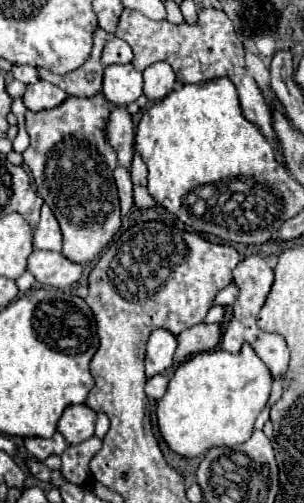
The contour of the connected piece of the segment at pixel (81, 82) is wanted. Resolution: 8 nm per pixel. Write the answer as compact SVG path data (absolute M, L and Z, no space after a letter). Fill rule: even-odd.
M104 29L94 31L92 53L80 69L70 71L66 75L54 75L48 69L38 69L38 75L42 79L58 85L60 89L64 89L68 95L92 97L92 95L100 93L102 91L102 73L104 73L104 67L100 63L100 55L102 55L102 47L104 47L106 39L108 39L108 33Z

